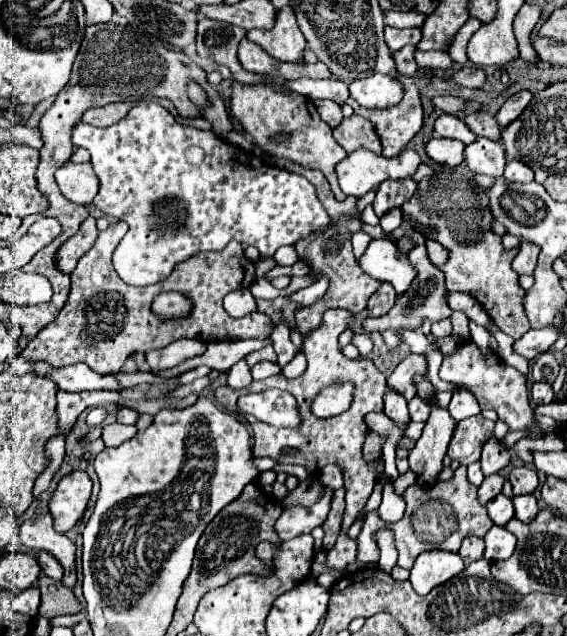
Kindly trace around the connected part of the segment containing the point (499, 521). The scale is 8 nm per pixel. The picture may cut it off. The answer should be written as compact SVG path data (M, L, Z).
M498 495L494 497L494 501L490 501L488 505L488 515L490 519L496 523L496 525L506 525L512 517L514 517L514 505L512 505L512 499L506 497L506 495Z

